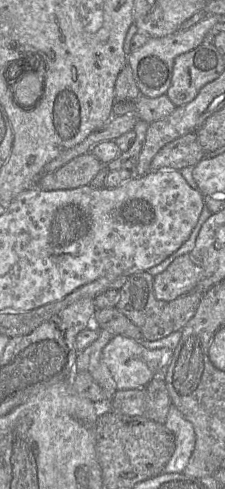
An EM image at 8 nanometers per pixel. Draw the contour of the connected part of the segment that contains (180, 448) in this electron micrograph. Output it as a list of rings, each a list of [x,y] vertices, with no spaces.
[[[173,404],[169,408],[164,424],[173,433],[176,443],[174,453],[165,466],[164,472],[182,473],[195,447],[194,427]]]

